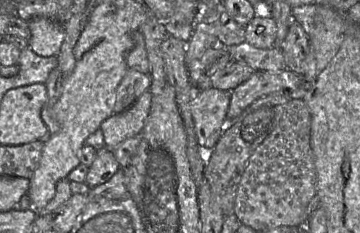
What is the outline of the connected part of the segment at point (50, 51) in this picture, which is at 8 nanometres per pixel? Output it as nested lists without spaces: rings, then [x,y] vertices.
[[[35,17],[28,21],[31,32],[28,47],[39,56],[56,56],[64,40],[62,24],[44,17]]]

